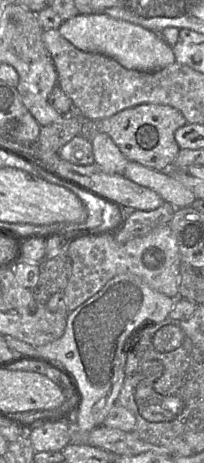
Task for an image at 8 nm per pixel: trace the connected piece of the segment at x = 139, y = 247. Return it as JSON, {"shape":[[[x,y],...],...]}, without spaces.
{"shape":[[[170,225],[156,228],[149,234],[125,243],[117,242],[114,235],[82,236],[69,240],[70,274],[64,289],[68,312],[75,310],[97,294],[117,275],[132,273],[139,276],[152,289],[178,299],[181,255]]]}

